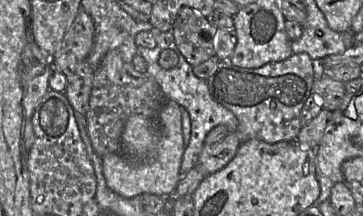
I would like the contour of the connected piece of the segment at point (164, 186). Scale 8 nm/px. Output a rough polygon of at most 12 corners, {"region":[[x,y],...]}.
{"region":[[180,105],[130,116],[101,157],[126,199],[169,196],[186,148]]}

